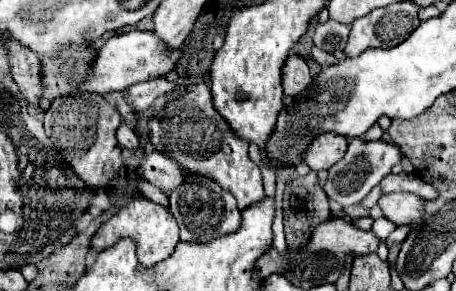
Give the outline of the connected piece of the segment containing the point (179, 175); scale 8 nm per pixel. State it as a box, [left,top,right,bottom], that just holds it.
[136,151,194,193]

